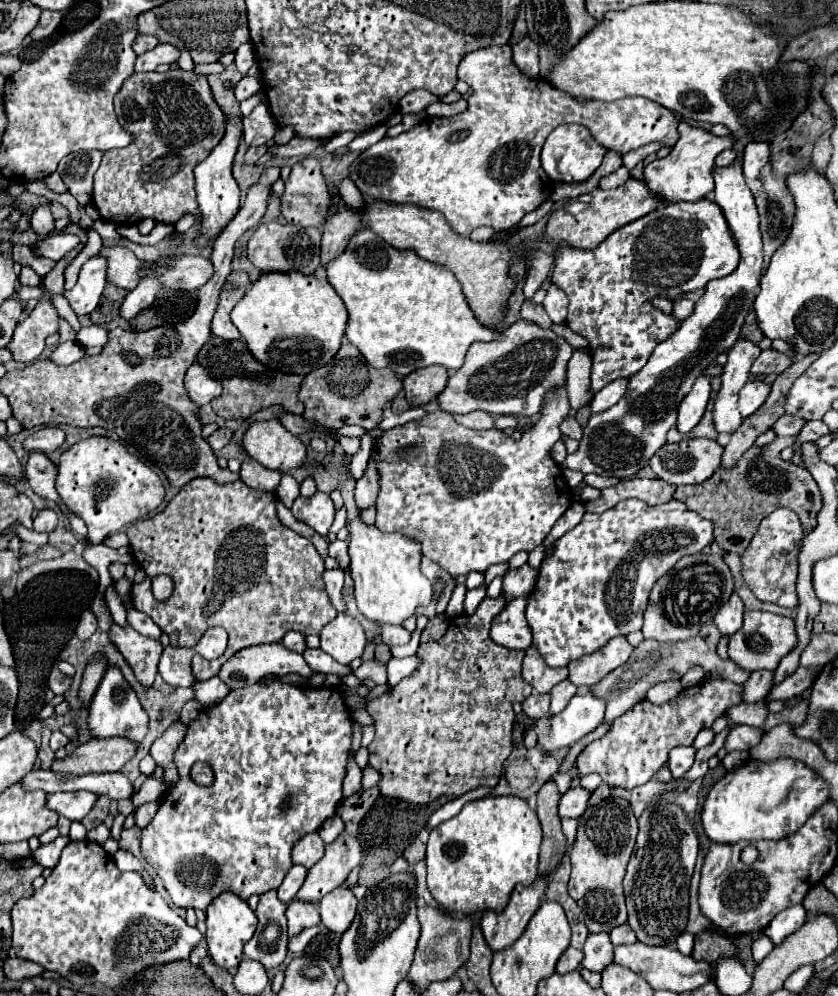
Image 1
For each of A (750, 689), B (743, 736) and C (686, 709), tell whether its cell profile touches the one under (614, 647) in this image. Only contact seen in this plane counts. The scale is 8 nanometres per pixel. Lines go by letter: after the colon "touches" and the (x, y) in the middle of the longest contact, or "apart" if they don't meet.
A: apart
B: apart
C: apart

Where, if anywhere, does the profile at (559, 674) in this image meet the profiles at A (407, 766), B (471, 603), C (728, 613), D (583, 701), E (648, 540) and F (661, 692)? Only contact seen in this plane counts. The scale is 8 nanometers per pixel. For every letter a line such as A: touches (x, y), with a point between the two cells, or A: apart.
A: touches (521, 673)
B: apart
C: apart
D: apart
E: touches (544, 659)
F: apart

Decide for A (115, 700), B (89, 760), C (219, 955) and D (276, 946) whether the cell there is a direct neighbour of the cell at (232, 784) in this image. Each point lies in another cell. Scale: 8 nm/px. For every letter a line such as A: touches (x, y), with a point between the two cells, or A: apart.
A: apart
B: apart
C: touches (226, 892)
D: touches (267, 891)

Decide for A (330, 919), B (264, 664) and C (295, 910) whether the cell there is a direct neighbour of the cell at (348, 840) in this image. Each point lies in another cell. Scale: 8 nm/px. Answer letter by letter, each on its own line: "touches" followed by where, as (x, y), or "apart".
A: touches (331, 891)
B: apart
C: touches (305, 900)

